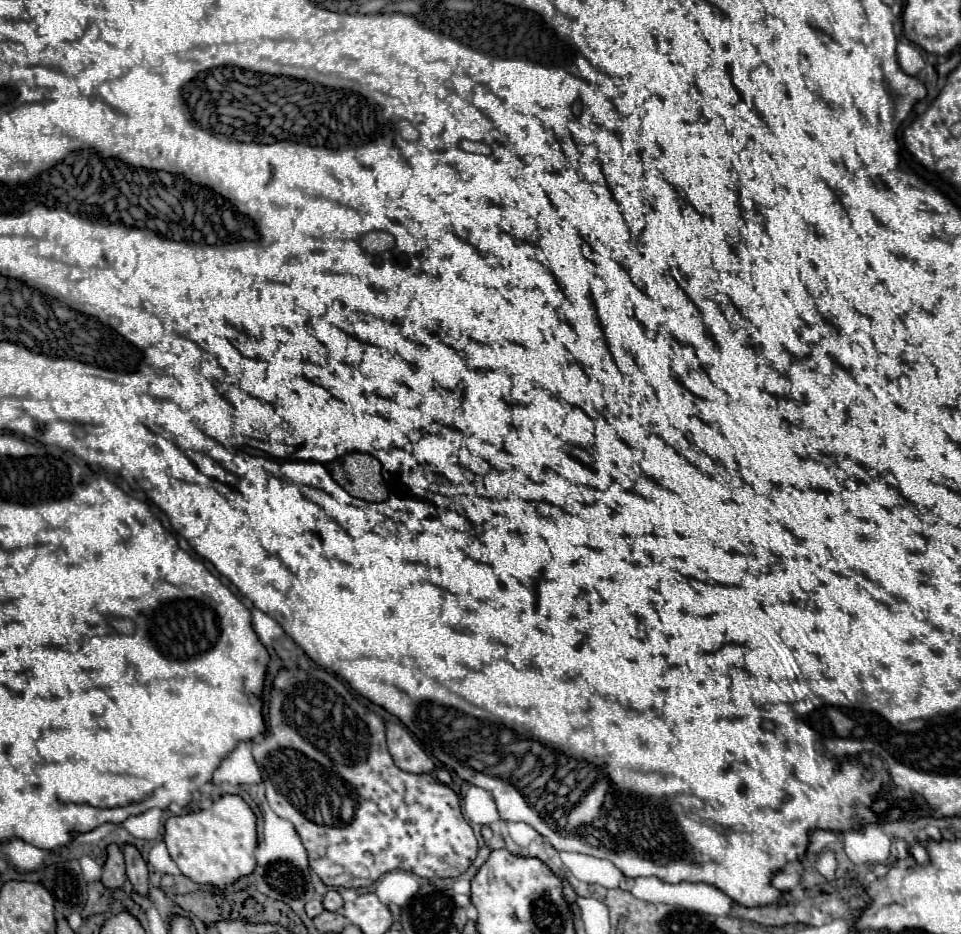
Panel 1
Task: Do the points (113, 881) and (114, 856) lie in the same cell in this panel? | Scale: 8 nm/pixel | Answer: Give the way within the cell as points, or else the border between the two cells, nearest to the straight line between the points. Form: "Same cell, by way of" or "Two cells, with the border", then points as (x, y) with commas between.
Same cell, by way of (110, 869)

